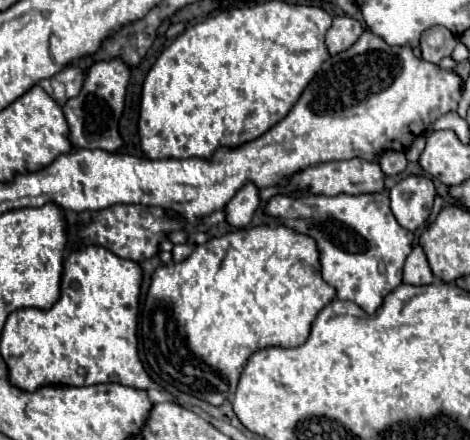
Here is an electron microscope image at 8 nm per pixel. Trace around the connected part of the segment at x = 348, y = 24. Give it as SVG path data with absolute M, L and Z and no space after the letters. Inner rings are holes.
M348 16L334 18L334 24L330 26L330 30L326 34L326 48L328 48L330 56L334 56L342 50L348 50L358 40L358 36L362 32L364 30L362 30L358 20L348 18Z

